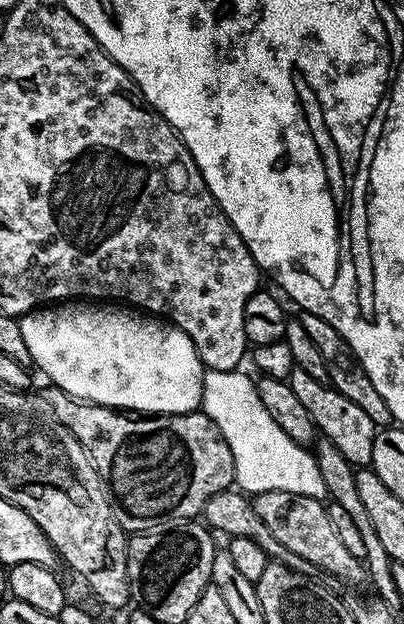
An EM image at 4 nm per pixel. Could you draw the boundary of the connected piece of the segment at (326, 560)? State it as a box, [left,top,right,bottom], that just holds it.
[252,490,366,580]

